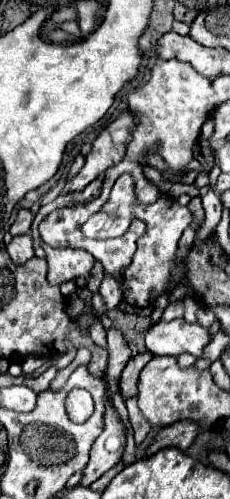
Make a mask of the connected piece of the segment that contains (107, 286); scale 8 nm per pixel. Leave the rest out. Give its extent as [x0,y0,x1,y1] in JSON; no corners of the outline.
[99,274,121,310]

